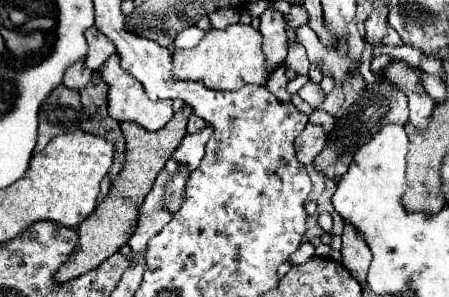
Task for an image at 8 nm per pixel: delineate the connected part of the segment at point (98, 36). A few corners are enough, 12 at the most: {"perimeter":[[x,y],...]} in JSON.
{"perimeter":[[96,26],[86,30],[86,66],[100,70],[116,54],[114,42]]}

